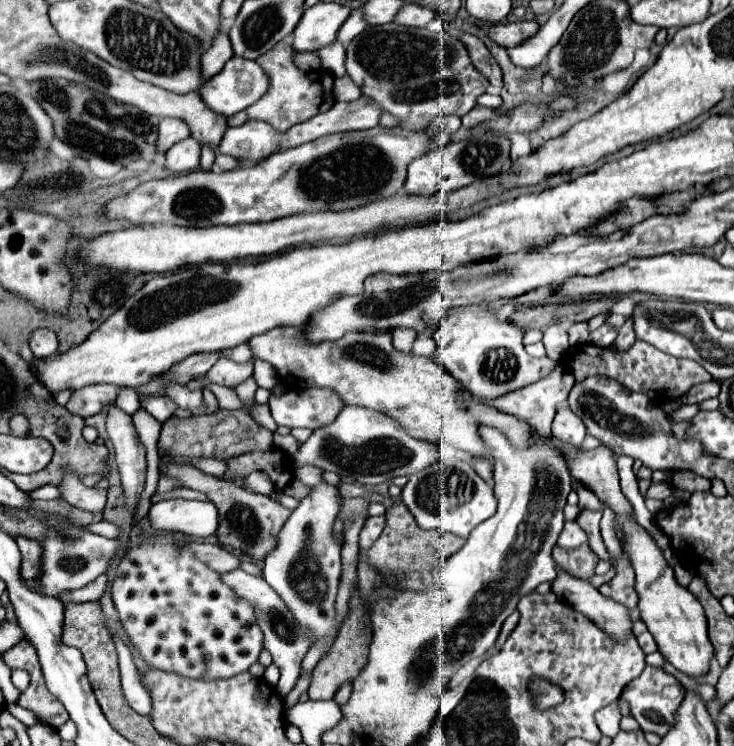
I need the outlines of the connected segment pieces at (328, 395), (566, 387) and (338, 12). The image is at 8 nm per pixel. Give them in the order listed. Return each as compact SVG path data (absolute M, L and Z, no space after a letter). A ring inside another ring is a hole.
M289 390L283 396L269 396L269 408L277 426L301 426L301 428L321 428L331 424L343 404L331 390Z
M555 368L547 378L485 404L523 418L537 430L537 434L547 436L551 434L551 422L557 406L567 400L573 382L575 380L571 374L557 374Z
M317 2L299 20L293 32L293 50L317 52L321 46L331 44L349 14L351 10L343 4Z

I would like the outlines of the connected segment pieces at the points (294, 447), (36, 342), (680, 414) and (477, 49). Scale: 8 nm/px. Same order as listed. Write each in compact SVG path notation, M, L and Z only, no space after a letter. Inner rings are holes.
M275 434L275 446L277 446L281 452L285 452L285 454L295 454L295 452L299 450L301 442L295 440L291 434L289 434L289 436L279 436L279 434Z
M35 330L29 338L29 346L35 358L45 358L57 352L57 336L53 330Z
M681 404L681 408L679 410L675 410L673 412L673 420L675 422L681 422L681 420L691 420L691 416L695 416L699 412L699 408L695 406L695 404Z
M465 34L461 40L465 42L465 46L467 46L469 54L471 54L473 66L489 80L489 84L493 88L501 88L503 86L503 82L501 82L501 68L495 62L495 58L491 56L491 52L485 48L485 44L479 38L471 36L471 34Z

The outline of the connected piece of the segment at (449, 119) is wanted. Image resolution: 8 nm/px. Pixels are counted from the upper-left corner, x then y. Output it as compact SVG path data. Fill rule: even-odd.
M439 116L431 126L429 130L435 132L435 142L433 146L439 148L439 146L445 146L447 140L451 140L451 136L459 130L461 126L461 118L459 116Z

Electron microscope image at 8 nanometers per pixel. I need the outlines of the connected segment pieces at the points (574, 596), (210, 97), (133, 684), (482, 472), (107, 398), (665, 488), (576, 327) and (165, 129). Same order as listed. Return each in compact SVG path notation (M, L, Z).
M559 570L557 576L559 578L553 580L553 592L559 600L565 600L571 608L577 608L577 612L585 614L589 620L595 620L595 626L599 626L613 640L623 642L633 636L631 616L623 604L605 598L587 580L573 578L563 570Z
M235 56L225 62L225 66L219 74L215 74L211 80L207 80L201 86L199 94L211 110L225 114L225 116L233 116L233 114L245 110L247 106L255 104L267 90L269 90L269 78L265 76L265 70L255 60L243 60L243 58Z
M113 636L115 644L117 644L117 652L119 652L119 668L121 668L121 684L123 684L123 692L125 698L129 702L129 706L139 712L139 714L147 714L151 710L151 700L149 700L149 690L139 682L137 678L137 668L131 660L131 652L129 646L119 638Z
M483 457L472 458L475 471L483 479L492 479L493 477L493 465L490 461Z
M95 384L75 390L71 394L71 400L67 402L67 410L81 418L93 416L101 412L105 406L109 406L111 402L115 402L119 390L121 386L111 386L111 384Z
M657 482L657 484L651 484L647 496L649 498L657 498L657 500L665 500L673 494L673 484L671 482Z
M579 322L579 324L571 324L569 326L569 342L571 346L583 344L589 338L589 324L587 322Z
M163 118L159 124L159 150L167 152L175 142L187 138L191 132L187 128L187 124L183 124L183 120L175 120L175 118Z

